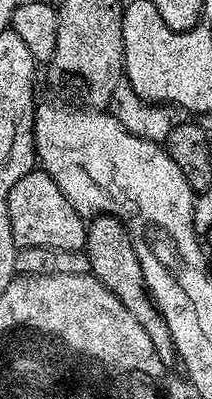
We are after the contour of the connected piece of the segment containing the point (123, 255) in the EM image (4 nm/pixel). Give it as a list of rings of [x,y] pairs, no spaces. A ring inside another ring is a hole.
[[[103,215],[91,217],[87,230],[88,237],[83,251],[88,254],[91,275],[102,282],[102,286],[106,286],[106,290],[110,290],[110,294],[114,294],[114,298],[126,306],[126,310],[130,310],[130,315],[142,325],[142,330],[146,330],[165,366],[172,366],[172,363],[175,365],[178,357],[174,338],[170,338],[170,326],[166,326],[166,318],[156,308],[152,295],[148,293],[146,278],[142,274],[142,262],[138,262],[138,254],[134,250],[128,228],[118,217]]]

